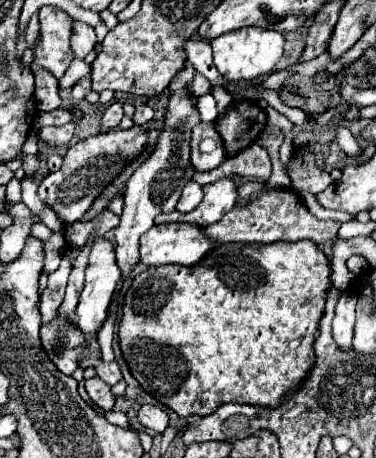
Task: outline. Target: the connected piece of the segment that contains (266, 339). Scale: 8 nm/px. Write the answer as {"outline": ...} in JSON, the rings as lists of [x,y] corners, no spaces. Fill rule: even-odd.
{"outline":[[[280,241],[272,245],[216,245],[200,263],[196,263],[190,269],[178,267],[178,265],[166,265],[166,267],[154,267],[154,269],[142,271],[140,275],[134,277],[122,303],[122,319],[118,325],[122,357],[130,373],[140,381],[142,389],[150,393],[154,399],[158,399],[162,405],[176,411],[180,417],[208,415],[208,413],[214,413],[222,403],[230,403],[230,401],[274,407],[280,403],[284,393],[296,389],[302,383],[308,369],[312,367],[314,333],[318,331],[318,321],[324,313],[326,291],[328,291],[328,281],[330,281],[328,277],[330,277],[328,259],[312,241],[296,241],[296,243]],[[292,341],[298,341],[296,349],[292,349],[290,345]]]}

